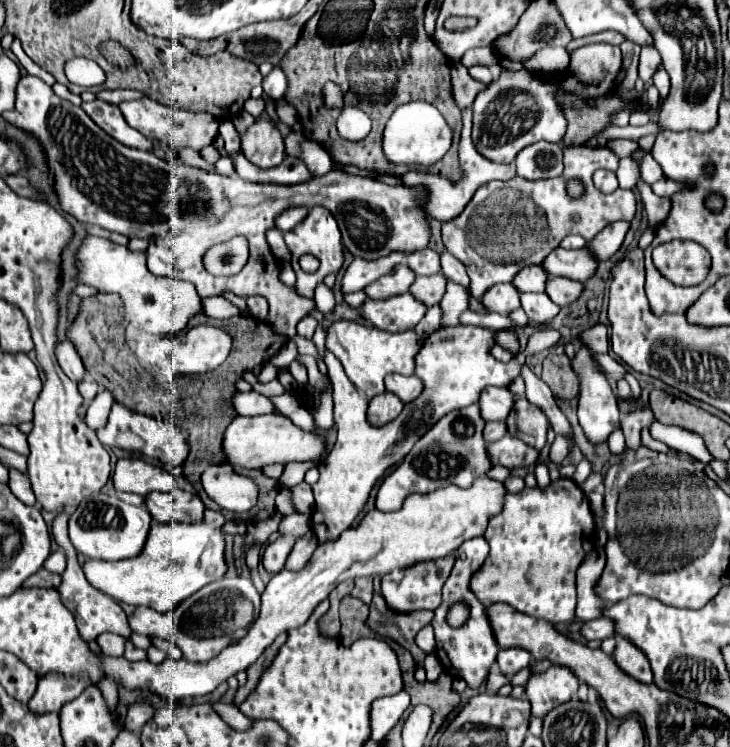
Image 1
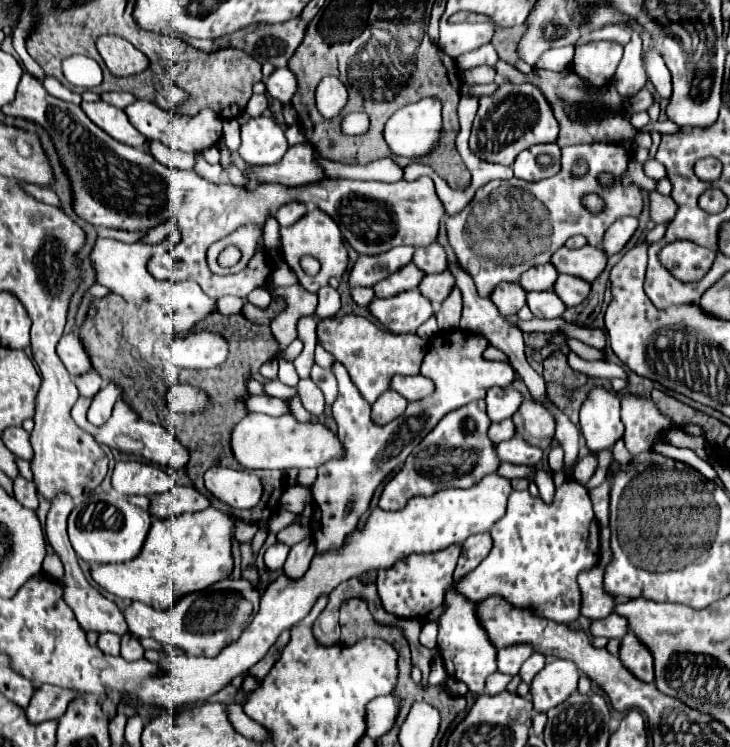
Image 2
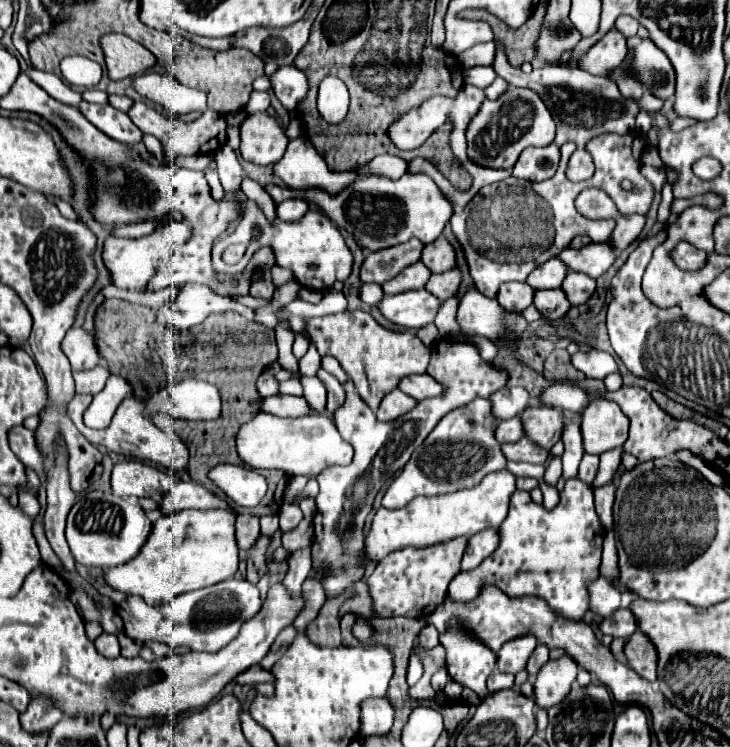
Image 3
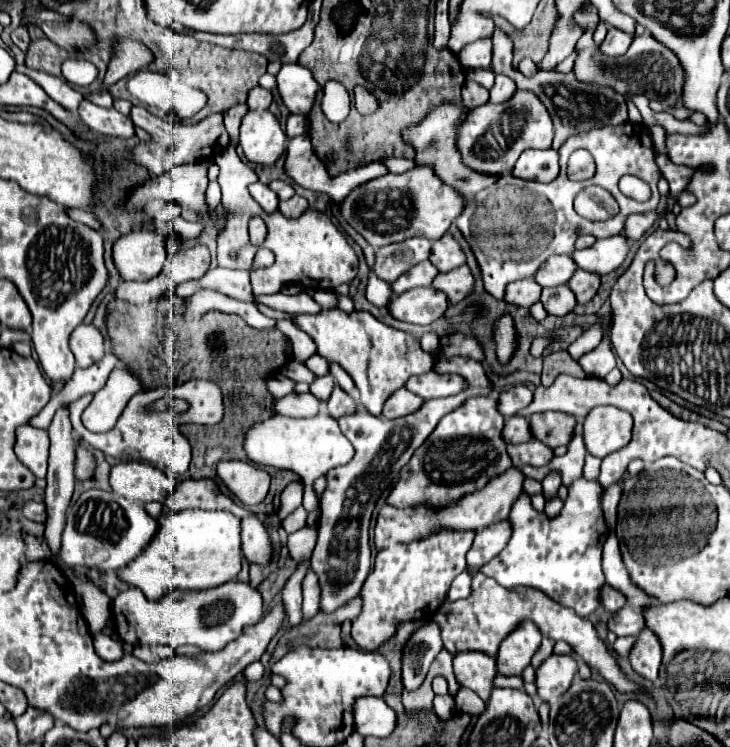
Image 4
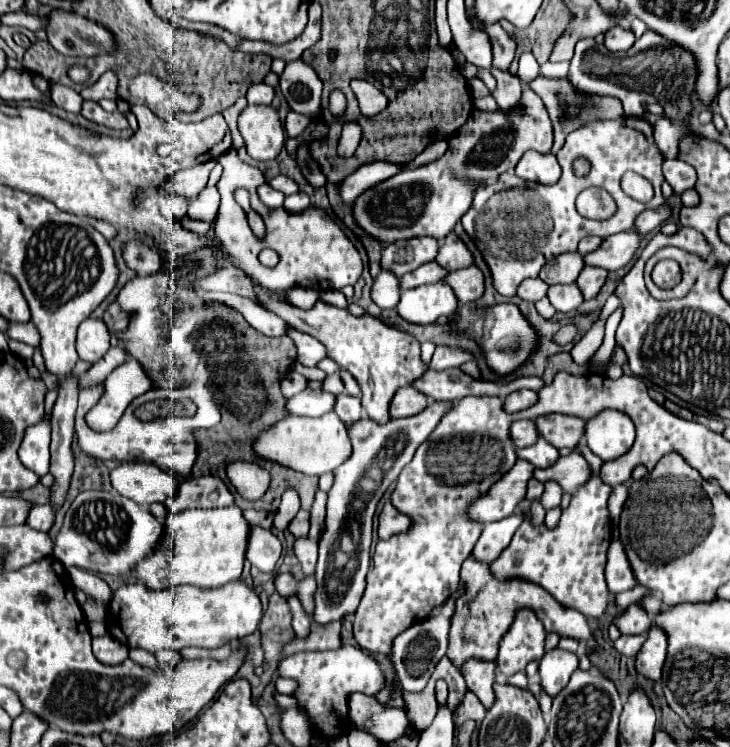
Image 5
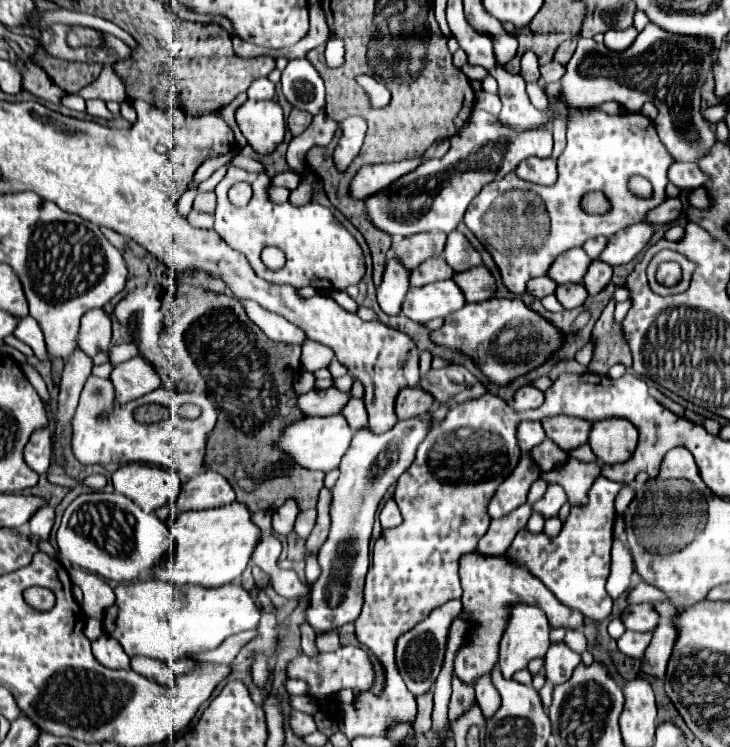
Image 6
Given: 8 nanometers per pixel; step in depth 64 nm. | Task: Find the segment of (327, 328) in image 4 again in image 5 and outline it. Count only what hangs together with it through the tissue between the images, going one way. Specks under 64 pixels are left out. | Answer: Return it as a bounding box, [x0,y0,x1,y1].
[254,286,428,424]

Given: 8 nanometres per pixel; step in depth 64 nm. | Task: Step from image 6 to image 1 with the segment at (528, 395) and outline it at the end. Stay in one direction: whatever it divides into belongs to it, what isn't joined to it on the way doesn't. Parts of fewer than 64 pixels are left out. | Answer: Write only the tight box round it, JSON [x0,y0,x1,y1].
[480,386,514,420]

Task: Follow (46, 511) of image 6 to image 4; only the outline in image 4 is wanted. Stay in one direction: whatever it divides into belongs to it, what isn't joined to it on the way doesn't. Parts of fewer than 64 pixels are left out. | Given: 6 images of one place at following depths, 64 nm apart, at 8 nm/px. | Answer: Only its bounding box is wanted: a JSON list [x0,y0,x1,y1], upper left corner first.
[22,500,46,522]

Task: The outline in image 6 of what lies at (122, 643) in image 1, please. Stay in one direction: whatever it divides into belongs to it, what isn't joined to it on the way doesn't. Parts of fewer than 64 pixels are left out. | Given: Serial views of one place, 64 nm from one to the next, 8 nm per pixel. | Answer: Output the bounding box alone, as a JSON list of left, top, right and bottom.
[92,634,130,668]

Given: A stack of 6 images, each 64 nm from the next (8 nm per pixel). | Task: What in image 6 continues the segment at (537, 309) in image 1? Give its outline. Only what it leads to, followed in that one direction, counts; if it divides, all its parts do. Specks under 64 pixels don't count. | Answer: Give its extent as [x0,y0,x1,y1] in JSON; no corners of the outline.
[554,284,588,310]

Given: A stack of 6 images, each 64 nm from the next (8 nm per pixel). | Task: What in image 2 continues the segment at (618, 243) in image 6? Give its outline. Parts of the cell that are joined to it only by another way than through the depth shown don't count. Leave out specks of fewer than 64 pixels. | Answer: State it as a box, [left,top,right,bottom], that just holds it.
[550,244,606,282]

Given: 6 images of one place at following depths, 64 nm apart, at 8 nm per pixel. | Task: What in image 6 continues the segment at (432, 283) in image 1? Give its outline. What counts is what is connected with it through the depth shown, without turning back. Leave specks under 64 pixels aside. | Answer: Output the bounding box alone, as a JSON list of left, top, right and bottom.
[452,266,496,302]

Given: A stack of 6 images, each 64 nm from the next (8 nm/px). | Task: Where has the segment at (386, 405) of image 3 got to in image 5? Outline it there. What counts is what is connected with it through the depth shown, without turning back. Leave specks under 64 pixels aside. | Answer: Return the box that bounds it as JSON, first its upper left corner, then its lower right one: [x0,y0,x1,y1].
[390,386,428,418]

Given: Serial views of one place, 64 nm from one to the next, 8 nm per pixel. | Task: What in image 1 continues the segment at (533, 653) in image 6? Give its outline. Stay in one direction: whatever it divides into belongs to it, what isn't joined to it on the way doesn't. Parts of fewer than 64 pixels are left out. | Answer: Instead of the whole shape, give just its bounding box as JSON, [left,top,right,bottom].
[498,648,530,678]

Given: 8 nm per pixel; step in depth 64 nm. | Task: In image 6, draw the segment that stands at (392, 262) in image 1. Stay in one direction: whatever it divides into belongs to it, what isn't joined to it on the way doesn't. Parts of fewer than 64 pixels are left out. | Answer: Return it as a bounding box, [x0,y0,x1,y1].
[392,232,446,270]

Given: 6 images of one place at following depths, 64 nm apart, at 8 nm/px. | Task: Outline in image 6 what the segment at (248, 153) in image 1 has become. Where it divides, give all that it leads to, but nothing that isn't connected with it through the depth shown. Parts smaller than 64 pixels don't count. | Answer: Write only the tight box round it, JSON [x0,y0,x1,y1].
[236,100,286,156]

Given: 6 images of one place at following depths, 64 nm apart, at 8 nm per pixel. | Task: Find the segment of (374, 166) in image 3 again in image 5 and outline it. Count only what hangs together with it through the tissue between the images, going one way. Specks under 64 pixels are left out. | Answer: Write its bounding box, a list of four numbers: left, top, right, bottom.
[400,141,447,170]

